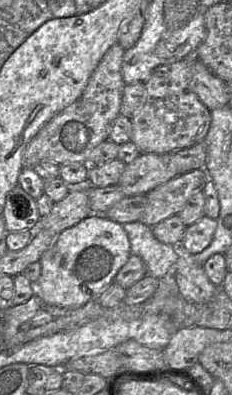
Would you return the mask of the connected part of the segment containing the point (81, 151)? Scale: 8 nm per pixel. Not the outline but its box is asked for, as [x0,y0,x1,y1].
[23,42,126,169]

